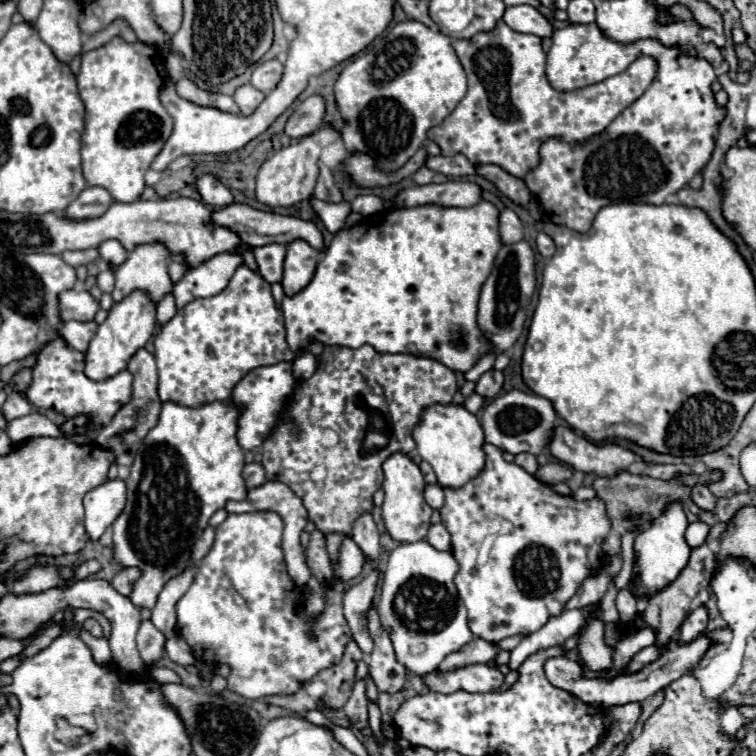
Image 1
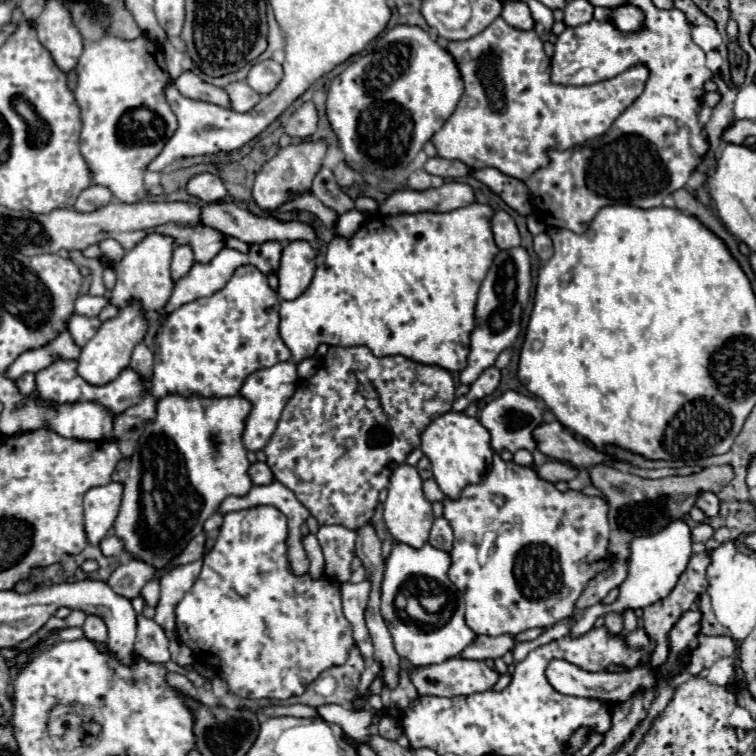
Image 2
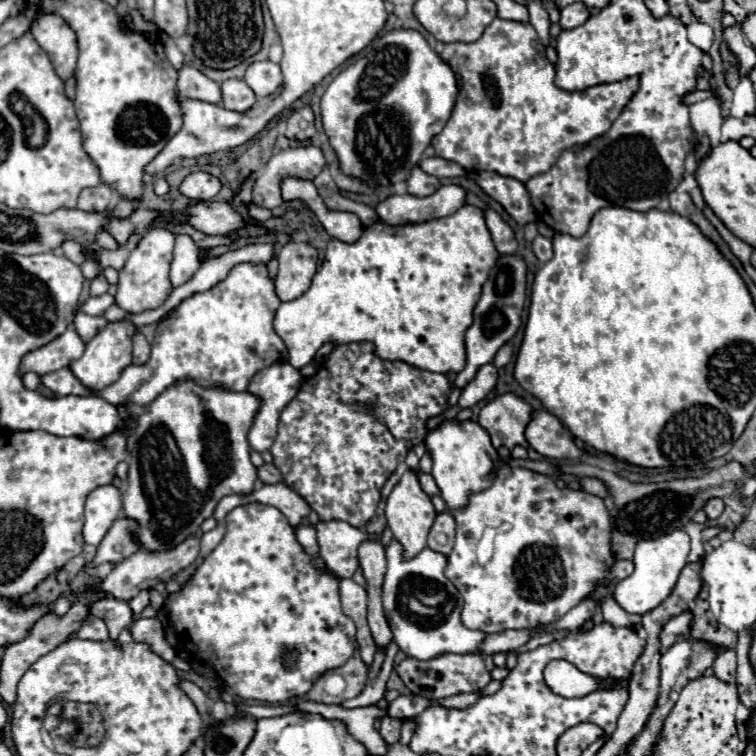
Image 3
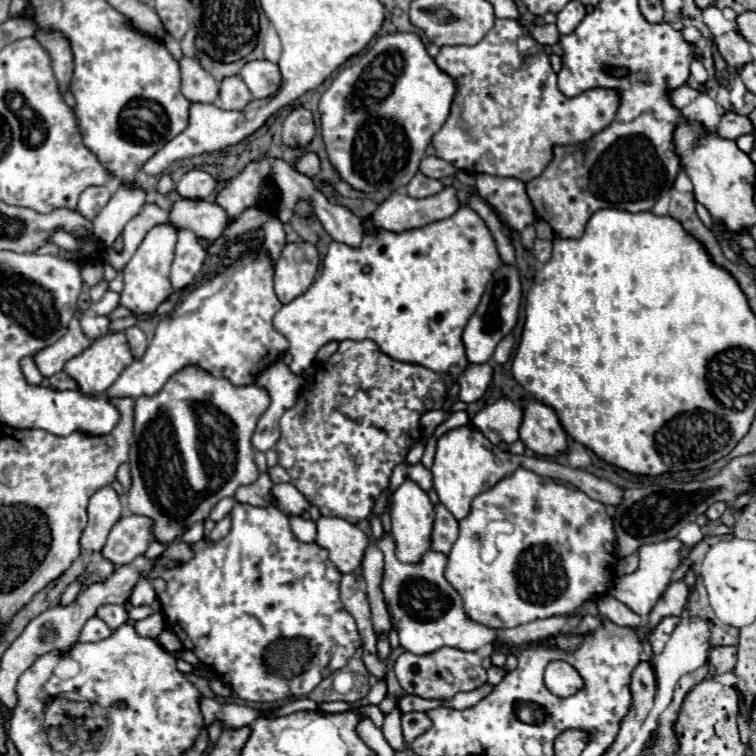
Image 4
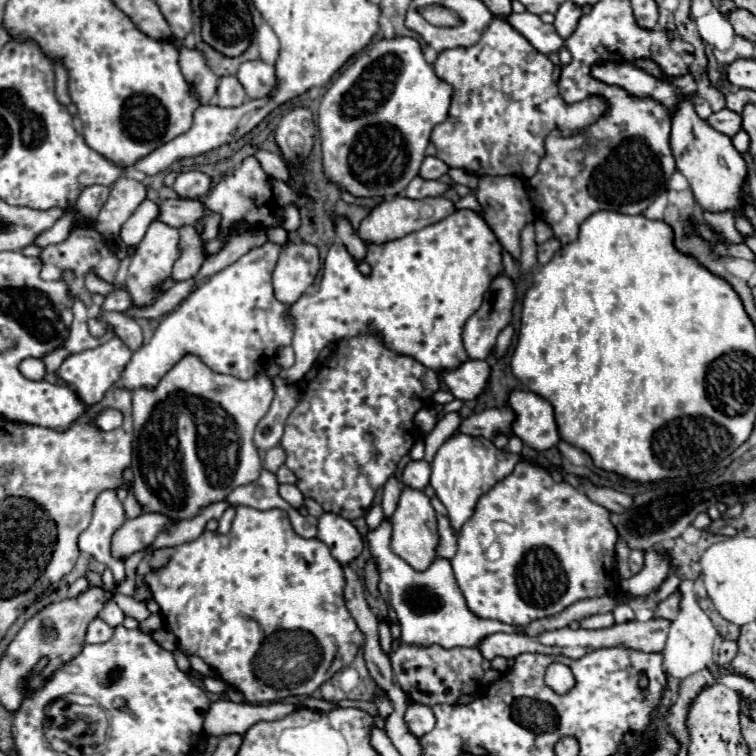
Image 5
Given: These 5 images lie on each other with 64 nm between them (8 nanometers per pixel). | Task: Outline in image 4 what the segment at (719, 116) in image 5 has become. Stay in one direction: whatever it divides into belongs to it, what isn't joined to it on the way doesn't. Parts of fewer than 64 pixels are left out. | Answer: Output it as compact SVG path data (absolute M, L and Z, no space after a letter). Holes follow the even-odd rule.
M728 112L728 114L722 116L722 124L720 124L718 132L720 132L722 138L736 140L742 134L754 134L754 126L752 126L748 116L740 116L740 114Z

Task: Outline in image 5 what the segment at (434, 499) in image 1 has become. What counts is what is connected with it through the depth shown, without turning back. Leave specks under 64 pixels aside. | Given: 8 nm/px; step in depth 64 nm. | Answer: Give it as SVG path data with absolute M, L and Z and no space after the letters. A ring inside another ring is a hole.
M410 460L402 472L402 482L406 486L412 486L416 490L424 490L428 486L428 480L430 480L430 464L420 460Z

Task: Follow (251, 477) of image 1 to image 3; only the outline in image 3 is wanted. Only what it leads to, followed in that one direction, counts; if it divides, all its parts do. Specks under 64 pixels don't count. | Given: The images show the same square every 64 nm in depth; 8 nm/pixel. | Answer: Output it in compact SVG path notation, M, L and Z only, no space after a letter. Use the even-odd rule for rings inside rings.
M262 464L258 468L258 482L260 484L278 484L280 472L276 472L276 468L272 468L272 464Z

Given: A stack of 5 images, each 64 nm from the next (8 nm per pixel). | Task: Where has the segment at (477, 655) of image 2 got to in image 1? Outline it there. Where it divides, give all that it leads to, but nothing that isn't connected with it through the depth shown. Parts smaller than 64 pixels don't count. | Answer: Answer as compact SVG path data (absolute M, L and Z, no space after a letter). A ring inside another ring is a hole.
M474 638L464 648L448 654L436 670L438 672L452 672L456 668L464 668L470 664L486 664L486 662L492 662L498 652L500 650L492 642L482 640L482 638Z

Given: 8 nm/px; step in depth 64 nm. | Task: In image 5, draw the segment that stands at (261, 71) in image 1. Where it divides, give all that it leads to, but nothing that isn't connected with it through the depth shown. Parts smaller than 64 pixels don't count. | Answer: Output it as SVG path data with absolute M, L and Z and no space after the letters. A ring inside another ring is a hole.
M262 60L244 62L236 76L250 98L264 98L276 88L276 70Z

